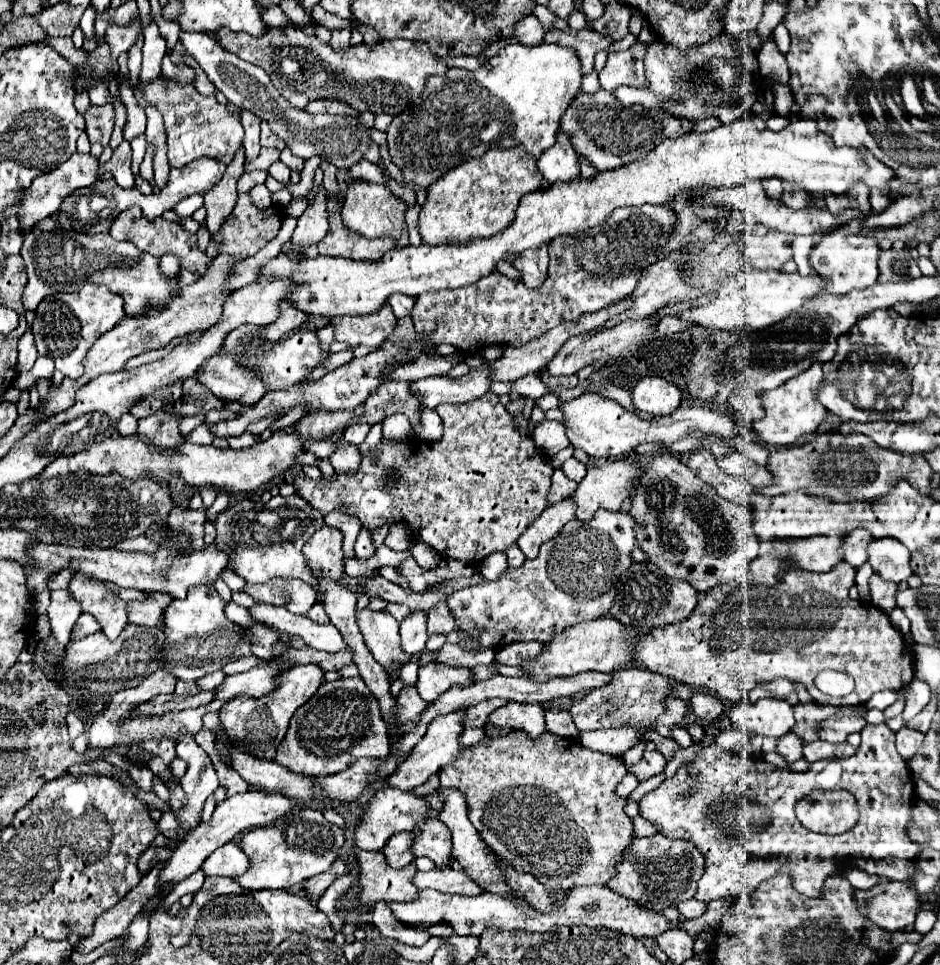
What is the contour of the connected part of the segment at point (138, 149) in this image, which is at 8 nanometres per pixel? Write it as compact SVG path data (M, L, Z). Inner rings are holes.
M146 134L136 136L130 144L132 144L132 152L134 152L134 158L132 158L132 172L138 174L138 166L140 166L140 162L142 162L142 158L144 158L144 152L146 152Z

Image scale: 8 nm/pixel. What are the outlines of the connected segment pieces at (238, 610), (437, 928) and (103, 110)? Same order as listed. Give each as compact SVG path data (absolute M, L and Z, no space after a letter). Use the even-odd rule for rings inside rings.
M232 600L225 606L225 614L229 620L236 622L242 628L248 628L256 624L261 624L251 617L248 609L236 604Z
M440 920L438 924L430 926L430 928L428 928L428 932L430 932L432 936L441 938L449 937L454 933L452 926L445 920Z
M112 104L104 106L88 106L86 114L86 134L90 142L100 142L102 146L108 144L112 128L114 128L114 108Z

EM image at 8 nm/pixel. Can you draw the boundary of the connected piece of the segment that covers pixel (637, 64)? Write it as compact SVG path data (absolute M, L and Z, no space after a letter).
M634 44L622 52L610 52L604 70L600 72L600 86L612 92L616 86L646 86L646 70L644 70L644 56L648 52L648 44Z

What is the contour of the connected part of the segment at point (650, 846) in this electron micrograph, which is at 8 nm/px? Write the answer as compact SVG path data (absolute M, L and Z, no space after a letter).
M654 834L648 838L634 838L616 870L618 874L608 882L610 890L636 900L638 904L642 902L646 908L662 912L668 906L676 906L688 898L694 898L688 896L688 888L696 890L696 882L704 874L704 854L700 854L692 842Z

